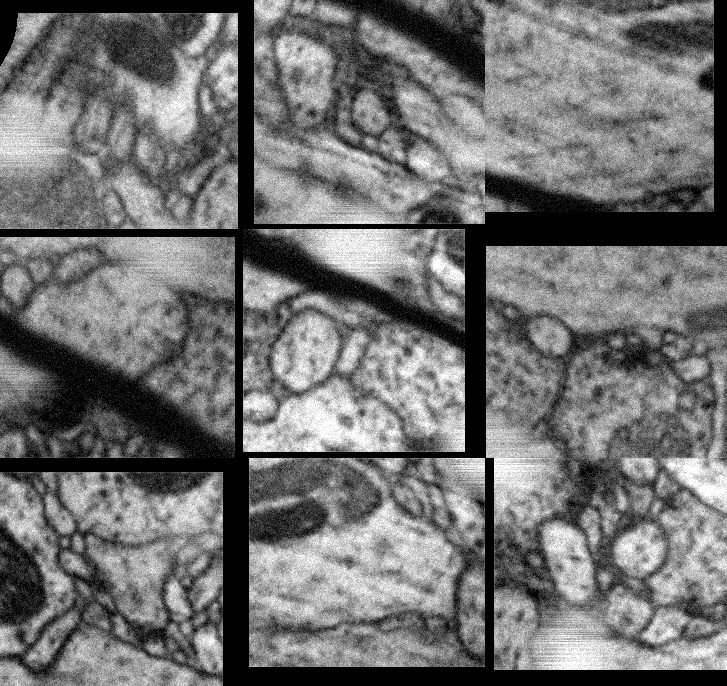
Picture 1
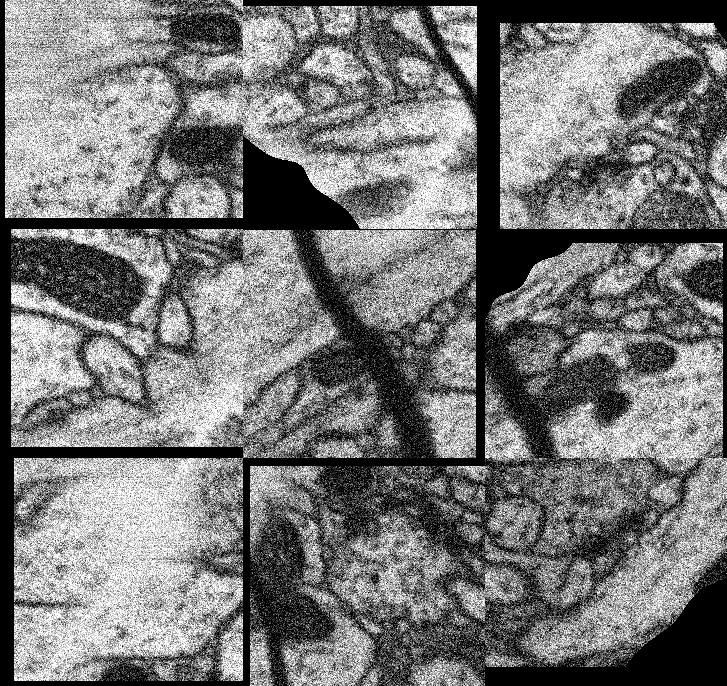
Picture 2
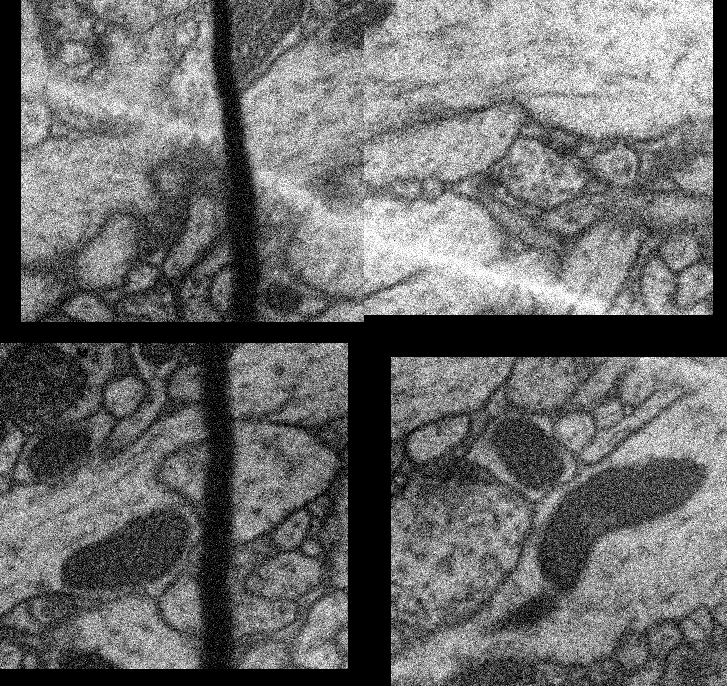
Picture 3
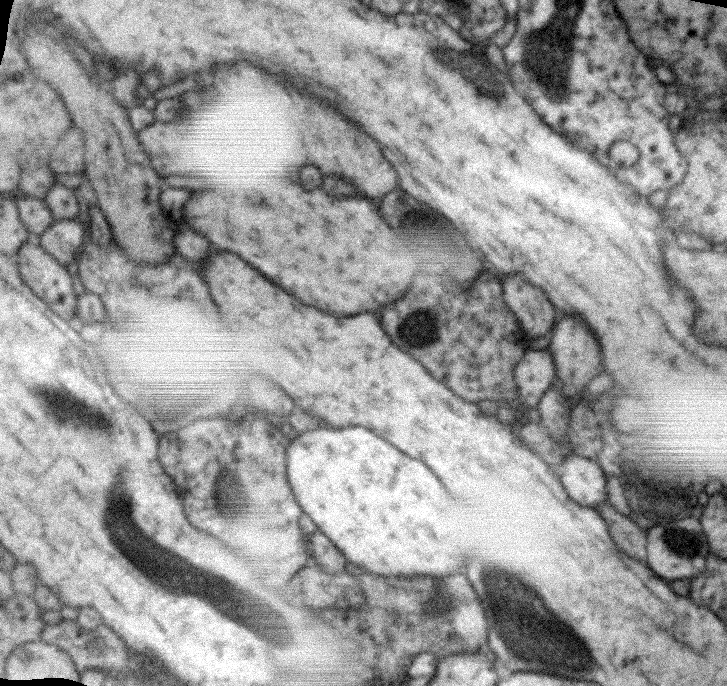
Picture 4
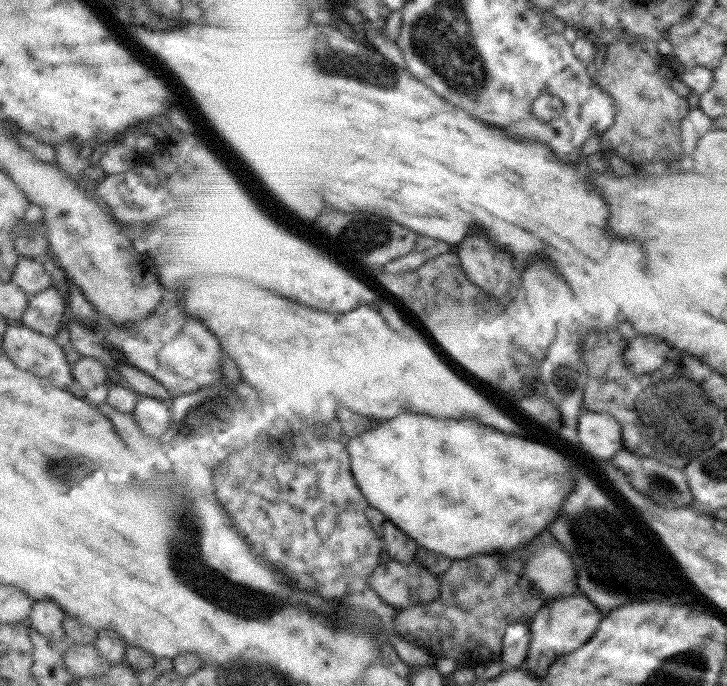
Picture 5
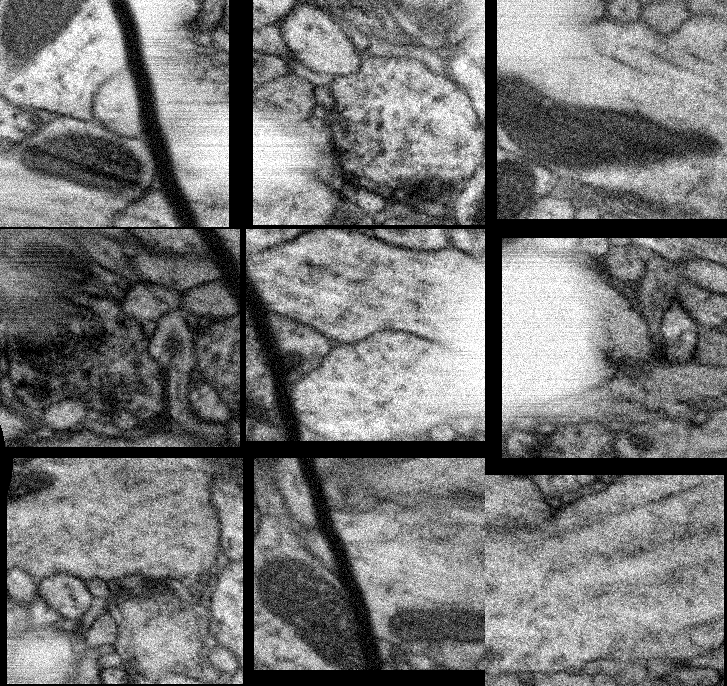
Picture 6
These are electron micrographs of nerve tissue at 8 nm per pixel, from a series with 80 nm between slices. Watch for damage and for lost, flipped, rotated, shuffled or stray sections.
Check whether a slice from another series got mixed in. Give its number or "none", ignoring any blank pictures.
none

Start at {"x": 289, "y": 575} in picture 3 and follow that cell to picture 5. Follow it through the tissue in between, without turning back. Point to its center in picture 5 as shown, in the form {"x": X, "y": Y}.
{"x": 403, "y": 587}

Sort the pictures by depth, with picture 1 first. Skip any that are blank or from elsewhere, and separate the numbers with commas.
1, 2, 6, 3, 5, 4

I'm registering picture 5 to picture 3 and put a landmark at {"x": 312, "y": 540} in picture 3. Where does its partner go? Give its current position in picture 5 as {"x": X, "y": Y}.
{"x": 378, "y": 549}

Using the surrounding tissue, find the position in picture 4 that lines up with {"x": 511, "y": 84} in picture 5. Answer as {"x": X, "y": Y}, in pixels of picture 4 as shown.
{"x": 596, "y": 121}

